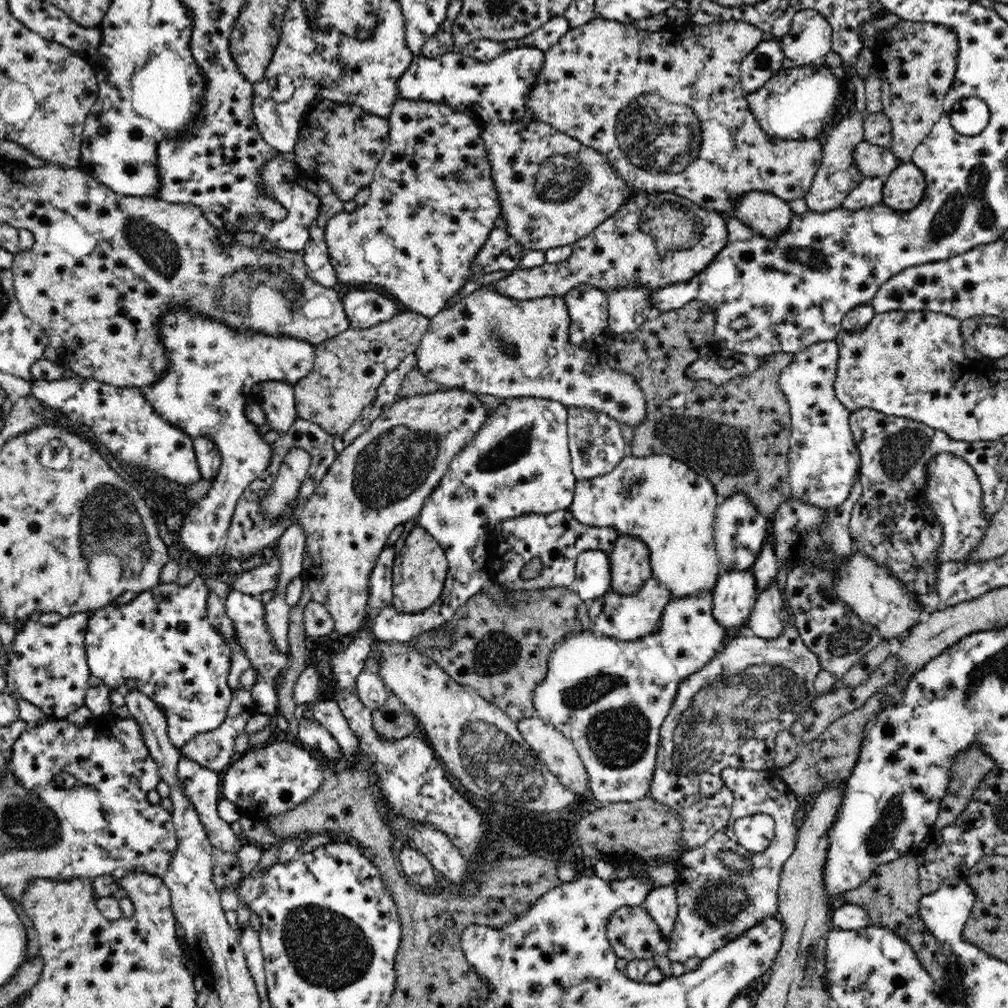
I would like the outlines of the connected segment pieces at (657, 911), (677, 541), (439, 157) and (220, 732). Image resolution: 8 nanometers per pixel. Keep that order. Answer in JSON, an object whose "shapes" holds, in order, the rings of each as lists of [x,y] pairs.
{"shapes":[[[[674,885],[660,886],[660,888],[652,890],[643,902],[643,907],[656,921],[659,932],[663,938],[666,938],[665,942],[667,943],[670,934],[672,934],[672,930],[674,930],[677,906],[678,903]]],[[[665,454],[642,458],[631,455],[624,456],[608,474],[576,480],[574,498],[569,510],[578,522],[586,526],[611,526],[620,535],[629,534],[644,542],[650,552],[651,576],[670,591],[672,599],[680,599],[696,597],[701,593],[713,593],[718,577],[723,572],[714,540],[714,522],[720,500],[715,486],[687,464]]],[[[408,98],[397,99],[391,114],[387,118],[390,127],[389,144],[375,168],[373,180],[370,184],[370,198],[365,202],[366,204],[359,206],[356,211],[352,213],[338,212],[325,222],[327,255],[333,272],[336,273],[338,283],[352,284],[354,288],[366,287],[366,284],[380,286],[388,294],[396,296],[396,300],[402,302],[408,310],[431,319],[444,309],[448,300],[469,281],[470,267],[472,262],[475,261],[476,253],[487,241],[489,234],[496,228],[494,222],[499,217],[504,217],[502,215],[502,205],[500,205],[499,194],[497,194],[492,182],[491,162],[487,155],[488,151],[484,147],[484,141],[482,141],[482,127],[474,119],[444,104],[409,100]]],[[[239,689],[233,694],[233,700],[230,706],[228,706],[227,717],[224,722],[212,730],[212,732],[198,733],[192,740],[189,740],[184,746],[181,746],[179,753],[181,756],[197,762],[200,766],[213,770],[217,773],[223,773],[224,770],[234,761],[236,754],[234,752],[234,744],[236,744],[236,738],[246,730],[248,720],[252,716],[258,714],[259,706],[254,703],[251,692]]]]}

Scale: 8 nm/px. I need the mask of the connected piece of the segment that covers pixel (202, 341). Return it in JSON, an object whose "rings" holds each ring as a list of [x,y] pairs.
{"rings":[[[174,305],[171,308],[171,311],[170,309],[166,309],[163,312],[157,329],[159,330],[159,340],[161,340],[164,349],[166,349],[166,355],[170,356],[168,370],[167,373],[160,378],[158,382],[155,382],[154,385],[146,385],[139,389],[143,392],[143,395],[147,398],[147,401],[151,403],[155,411],[164,420],[170,422],[172,426],[183,430],[192,439],[198,438],[198,436],[209,438],[212,442],[215,442],[215,445],[221,454],[221,470],[212,480],[212,488],[210,488],[210,492],[208,492],[206,496],[198,499],[198,502],[188,510],[188,518],[186,518],[184,524],[180,526],[180,534],[178,534],[181,544],[184,545],[186,549],[192,551],[193,554],[196,554],[199,557],[210,559],[218,553],[218,550],[222,549],[224,536],[227,534],[237,500],[242,496],[242,492],[248,488],[250,482],[254,482],[256,478],[258,478],[258,474],[264,472],[264,470],[270,466],[270,460],[272,460],[272,447],[270,447],[270,443],[264,441],[264,438],[262,437],[263,435],[257,432],[257,425],[248,420],[246,411],[244,411],[244,408],[246,408],[246,405],[251,400],[250,395],[252,386],[259,382],[266,381],[282,381],[295,385],[298,380],[304,378],[312,370],[312,367],[314,366],[315,346],[304,340],[300,340],[299,338],[288,337],[286,335],[264,335],[256,331],[248,331],[248,329],[236,329],[236,327],[230,327],[228,323],[224,323],[224,321],[220,321],[220,319],[204,317],[204,315],[200,313],[194,313],[194,311],[184,309],[184,307],[180,307],[180,305],[177,307]]]}

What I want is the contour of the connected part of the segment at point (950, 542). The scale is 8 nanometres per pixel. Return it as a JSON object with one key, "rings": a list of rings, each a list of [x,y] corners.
{"rings":[[[936,454],[936,458],[926,464],[924,498],[934,509],[936,521],[942,525],[942,546],[937,555],[939,563],[969,560],[990,526],[990,519],[982,511],[982,489],[975,470],[955,454]]]}

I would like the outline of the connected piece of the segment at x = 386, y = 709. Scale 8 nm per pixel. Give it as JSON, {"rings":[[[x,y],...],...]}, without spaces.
{"rings":[[[389,692],[388,700],[380,709],[371,711],[371,718],[374,730],[384,740],[400,740],[410,736],[419,723],[410,708],[406,708],[392,692]]]}

